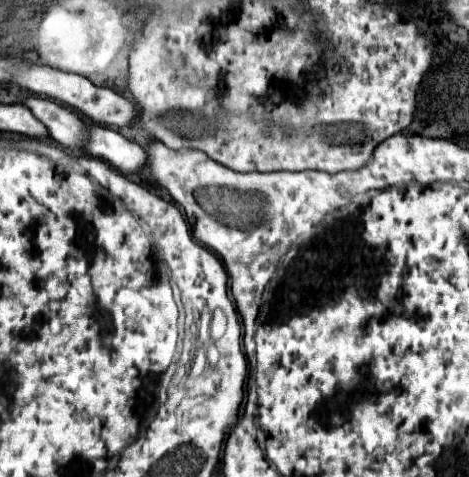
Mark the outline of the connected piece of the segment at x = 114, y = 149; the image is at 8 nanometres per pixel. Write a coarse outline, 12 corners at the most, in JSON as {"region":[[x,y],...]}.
{"region":[[91,126],[85,152],[135,174],[147,162],[139,144]]}

